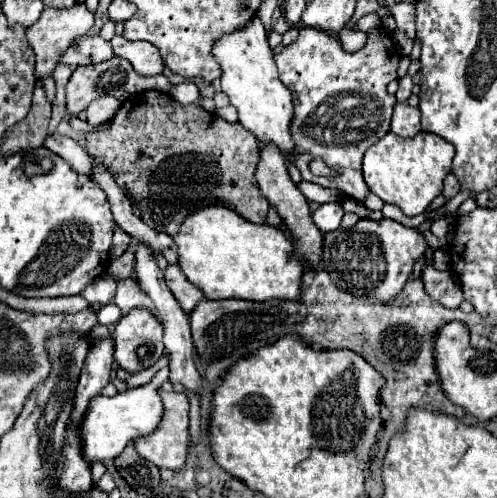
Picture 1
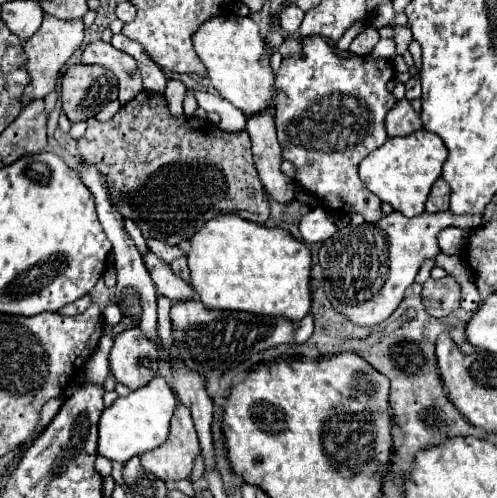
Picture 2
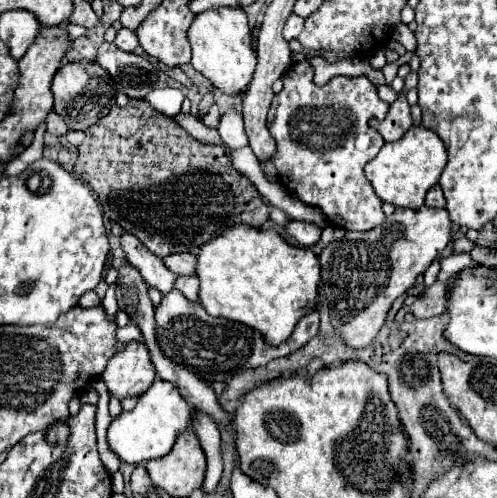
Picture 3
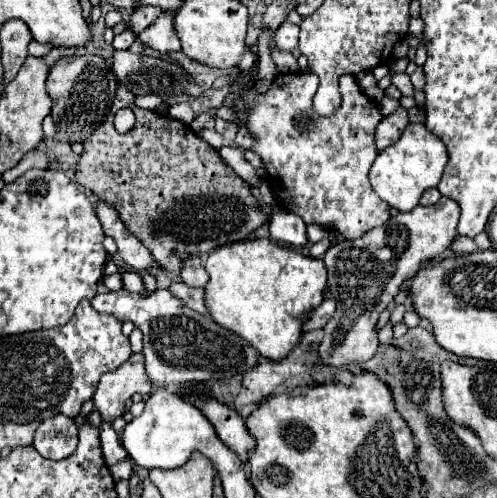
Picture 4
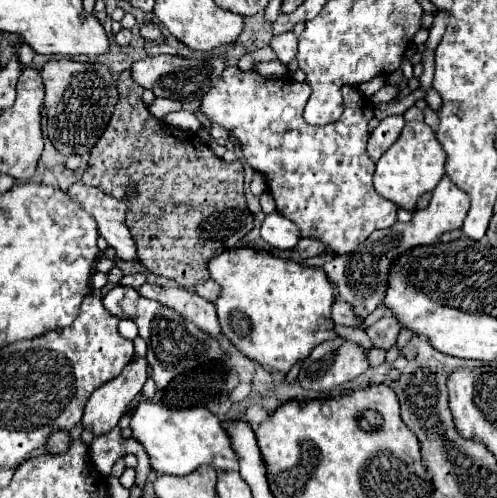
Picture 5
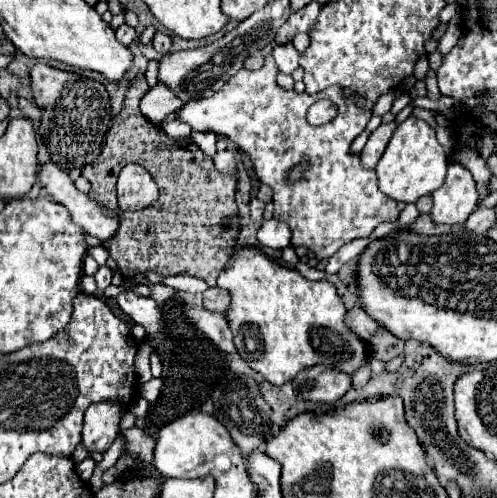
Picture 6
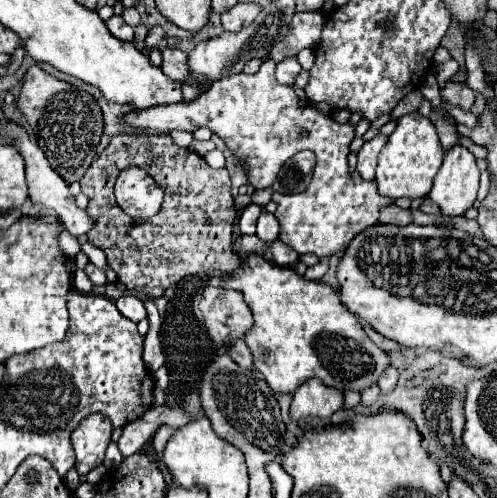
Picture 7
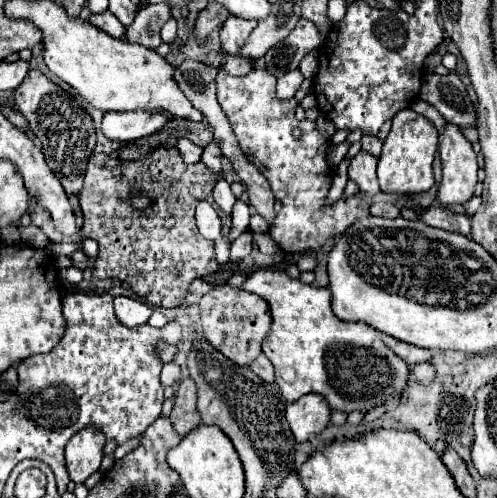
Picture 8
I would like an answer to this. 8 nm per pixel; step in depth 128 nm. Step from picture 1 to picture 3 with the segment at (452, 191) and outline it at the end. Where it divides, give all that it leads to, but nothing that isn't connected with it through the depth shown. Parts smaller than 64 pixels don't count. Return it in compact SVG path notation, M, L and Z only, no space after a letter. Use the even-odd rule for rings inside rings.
M438 184L428 190L428 194L426 194L426 206L434 206L434 208L444 208L444 206L446 206L442 188L440 188Z

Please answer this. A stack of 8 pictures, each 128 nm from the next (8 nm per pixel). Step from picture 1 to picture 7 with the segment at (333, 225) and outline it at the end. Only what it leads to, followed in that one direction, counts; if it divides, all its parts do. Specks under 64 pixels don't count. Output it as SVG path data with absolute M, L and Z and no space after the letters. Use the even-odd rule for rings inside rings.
M262 210L260 218L258 218L256 234L262 242L272 242L278 238L278 220L274 218L274 214L270 214L268 210Z

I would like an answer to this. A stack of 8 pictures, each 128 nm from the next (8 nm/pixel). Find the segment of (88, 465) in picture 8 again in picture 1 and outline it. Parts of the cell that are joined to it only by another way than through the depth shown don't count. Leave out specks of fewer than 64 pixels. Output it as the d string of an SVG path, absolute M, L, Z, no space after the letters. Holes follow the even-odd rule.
M144 308L122 316L114 332L114 360L128 374L138 374L152 366L164 352L162 324Z

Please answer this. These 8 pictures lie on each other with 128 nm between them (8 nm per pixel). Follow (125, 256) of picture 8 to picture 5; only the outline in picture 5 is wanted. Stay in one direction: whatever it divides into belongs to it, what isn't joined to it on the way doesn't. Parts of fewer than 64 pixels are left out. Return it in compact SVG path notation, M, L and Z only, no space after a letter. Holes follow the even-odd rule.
M124 70L118 78L118 104L116 110L100 136L98 144L92 148L88 168L84 170L82 182L94 186L112 198L122 198L128 182L138 186L130 210L126 214L126 226L136 242L138 262L152 274L166 276L178 286L194 288L196 284L210 280L208 260L234 248L242 236L252 230L252 214L248 214L244 198L244 168L242 162L226 162L212 154L212 150L202 144L194 132L174 128L150 116L146 104L142 102L142 88L132 80L130 70Z

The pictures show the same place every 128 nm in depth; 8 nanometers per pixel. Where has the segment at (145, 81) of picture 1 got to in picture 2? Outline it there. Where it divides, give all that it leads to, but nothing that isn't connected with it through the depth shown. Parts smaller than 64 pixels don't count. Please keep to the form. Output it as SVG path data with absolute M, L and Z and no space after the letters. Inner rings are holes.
M74 64L62 76L62 110L70 122L94 118L116 98L118 80L102 66ZM168 80L164 96L166 96L166 102L170 106L172 116L186 116L184 110L182 110L182 100L186 96L186 86L180 80Z

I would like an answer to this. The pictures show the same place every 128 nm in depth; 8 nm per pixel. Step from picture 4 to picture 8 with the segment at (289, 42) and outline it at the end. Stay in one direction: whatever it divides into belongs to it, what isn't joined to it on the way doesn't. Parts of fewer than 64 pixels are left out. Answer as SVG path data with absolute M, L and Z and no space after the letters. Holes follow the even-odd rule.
M294 70L294 72L288 72L288 74L280 76L278 78L278 92L276 92L278 100L290 100L290 98L294 98L294 94L300 88L302 80L304 80L304 76L300 74L300 70Z

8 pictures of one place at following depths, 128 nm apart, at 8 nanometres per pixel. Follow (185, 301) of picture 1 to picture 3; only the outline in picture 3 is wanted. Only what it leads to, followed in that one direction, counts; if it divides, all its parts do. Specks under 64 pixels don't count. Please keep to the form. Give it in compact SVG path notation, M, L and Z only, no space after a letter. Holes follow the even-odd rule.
M124 232L120 236L120 244L122 244L122 252L124 252L126 260L142 274L142 278L150 286L158 288L162 294L170 292L174 288L176 276L164 266L164 262L158 256L148 252L148 248L136 236Z

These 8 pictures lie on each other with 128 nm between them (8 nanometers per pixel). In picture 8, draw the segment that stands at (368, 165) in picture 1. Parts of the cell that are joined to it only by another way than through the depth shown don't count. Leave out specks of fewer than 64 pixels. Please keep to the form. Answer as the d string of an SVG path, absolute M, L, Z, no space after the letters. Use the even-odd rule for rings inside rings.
M412 108L400 110L392 118L392 128L378 160L380 188L390 194L414 194L430 190L434 184L432 162L436 156L436 146L438 146L438 130L434 128L434 124L422 114L414 112Z

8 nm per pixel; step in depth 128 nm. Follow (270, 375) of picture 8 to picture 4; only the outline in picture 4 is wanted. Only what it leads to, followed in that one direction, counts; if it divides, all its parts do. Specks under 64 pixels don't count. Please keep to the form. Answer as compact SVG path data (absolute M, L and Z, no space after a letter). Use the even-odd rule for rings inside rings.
M126 270L126 272L120 272L122 276L122 288L128 290L128 292L138 292L138 294L146 294L146 286L144 282L140 280L140 274L134 272L134 270ZM174 282L174 284L170 284L170 288L168 288L178 300L182 300L188 308L192 308L192 310L196 310L196 312L200 312L200 314L208 314L208 308L206 308L206 304L204 304L204 290L200 290L200 288L190 288L190 286L186 286L184 282Z

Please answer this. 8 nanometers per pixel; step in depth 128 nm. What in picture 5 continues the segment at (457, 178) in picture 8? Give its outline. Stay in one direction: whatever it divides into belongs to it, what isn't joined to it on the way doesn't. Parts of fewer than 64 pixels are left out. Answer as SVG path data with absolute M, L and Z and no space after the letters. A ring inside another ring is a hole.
M444 176L440 180L440 184L436 186L436 192L432 194L432 200L430 200L428 208L416 210L410 222L404 222L404 224L396 222L392 228L376 230L364 244L360 244L360 248L356 248L354 252L336 256L334 260L326 262L322 268L328 276L328 280L332 284L336 284L338 296L342 300L346 300L348 304L352 304L356 314L366 318L370 312L376 310L378 304L382 304L384 290L386 290L388 268L390 268L392 260L396 256L400 256L402 252L406 252L408 248L412 248L412 246L438 242L438 236L442 232L460 228L460 224L464 224L466 214L468 214L468 194L460 192L460 188L456 188L452 184L452 180L448 180L448 176Z

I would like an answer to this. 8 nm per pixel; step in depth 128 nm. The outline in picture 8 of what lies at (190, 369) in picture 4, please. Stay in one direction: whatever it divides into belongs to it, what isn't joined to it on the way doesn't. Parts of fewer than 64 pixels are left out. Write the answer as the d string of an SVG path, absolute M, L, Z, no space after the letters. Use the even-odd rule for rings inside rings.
M126 296L114 298L114 308L116 308L116 318L118 318L124 326L128 326L128 328L146 324L148 318L152 316L152 308L148 308L146 304L138 302L138 300L126 298Z

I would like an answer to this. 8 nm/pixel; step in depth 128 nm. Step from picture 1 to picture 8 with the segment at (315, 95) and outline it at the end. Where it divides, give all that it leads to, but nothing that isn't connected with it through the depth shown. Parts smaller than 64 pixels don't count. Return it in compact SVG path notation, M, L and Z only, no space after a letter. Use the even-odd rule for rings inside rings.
M256 68L246 76L234 78L228 76L226 72L218 72L216 78L218 84L218 102L222 106L222 112L226 114L240 148L246 152L246 158L266 176L266 180L272 186L274 198L282 202L282 210L276 214L276 222L270 228L270 236L280 244L282 250L286 252L306 252L306 250L318 250L328 236L332 234L342 234L350 224L354 224L358 218L368 216L368 202L362 194L356 196L342 196L338 202L328 204L326 194L330 190L332 184L332 170L326 164L326 150L328 150L328 140L314 130L314 122L310 120L302 120L298 122L294 118L294 110L296 110L296 100L278 100L276 98L276 78L264 70L264 68ZM106 112L102 134L116 142L128 142L160 130L170 118L166 112ZM300 128L302 136L294 138L292 130Z

